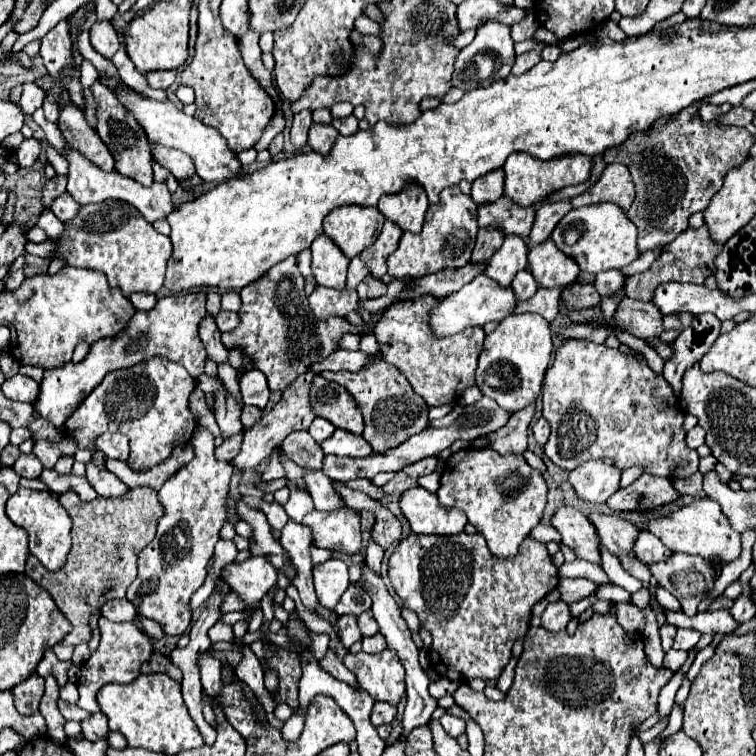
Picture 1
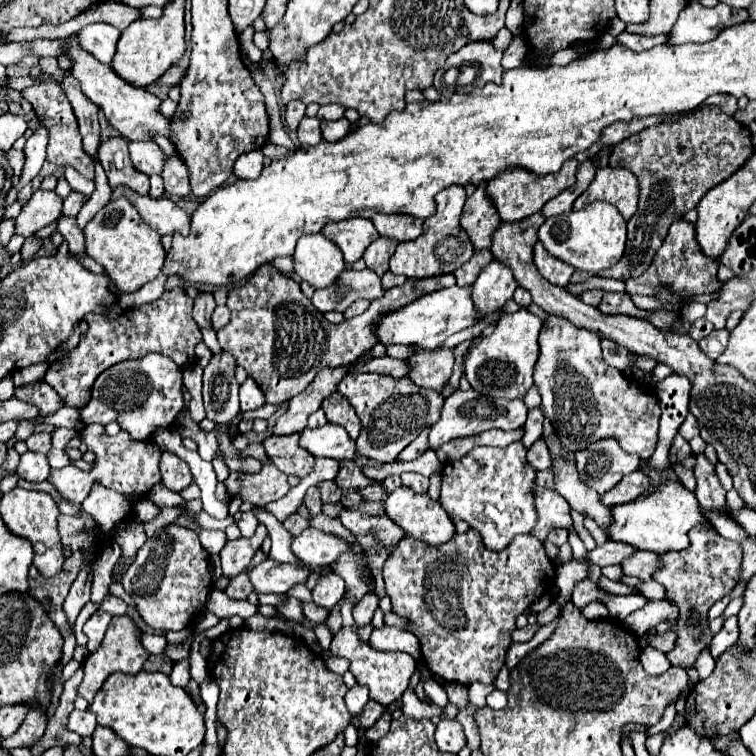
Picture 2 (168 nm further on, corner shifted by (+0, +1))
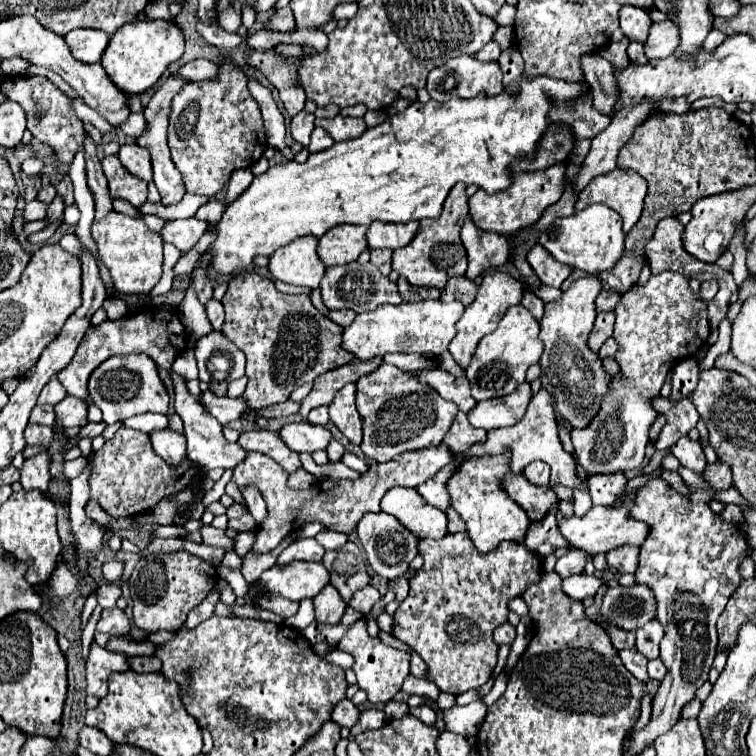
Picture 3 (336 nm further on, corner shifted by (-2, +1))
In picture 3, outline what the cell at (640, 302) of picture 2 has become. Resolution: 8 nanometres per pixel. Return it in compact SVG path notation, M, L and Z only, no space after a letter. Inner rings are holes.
M602 290L600 296L596 298L596 308L602 310L614 310L614 304L620 300L620 294L612 294L610 290Z

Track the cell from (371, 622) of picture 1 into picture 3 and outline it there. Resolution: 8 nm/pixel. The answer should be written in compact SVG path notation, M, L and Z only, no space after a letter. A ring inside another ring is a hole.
M364 586L364 588L354 592L354 596L348 602L348 606L352 606L354 610L358 610L362 614L368 614L378 598L380 598L380 594L378 594L378 590L374 586Z

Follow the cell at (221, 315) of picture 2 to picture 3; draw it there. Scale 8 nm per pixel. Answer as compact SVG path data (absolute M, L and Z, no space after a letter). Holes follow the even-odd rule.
M208 300L208 304L206 304L206 314L208 314L208 320L210 320L210 324L212 324L212 328L214 330L220 330L222 328L222 322L224 322L224 306L222 306L222 302L218 302L218 300Z

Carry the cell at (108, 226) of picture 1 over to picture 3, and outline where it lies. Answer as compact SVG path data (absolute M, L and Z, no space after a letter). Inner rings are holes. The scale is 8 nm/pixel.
M120 212L106 214L100 222L92 224L92 238L98 244L102 262L108 266L114 288L120 294L148 294L162 276L162 238L152 232L142 218L132 218Z

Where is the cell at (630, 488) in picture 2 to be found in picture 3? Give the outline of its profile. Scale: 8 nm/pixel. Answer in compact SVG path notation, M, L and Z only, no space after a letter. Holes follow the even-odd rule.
M622 472L614 474L592 474L588 476L588 490L594 504L614 504L616 498L624 492L626 476Z

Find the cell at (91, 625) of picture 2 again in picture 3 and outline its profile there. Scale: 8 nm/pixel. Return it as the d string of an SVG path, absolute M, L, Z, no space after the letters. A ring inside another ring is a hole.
M110 608L110 610L102 612L102 618L100 618L96 630L110 634L110 636L124 636L130 630L130 622L120 608Z

